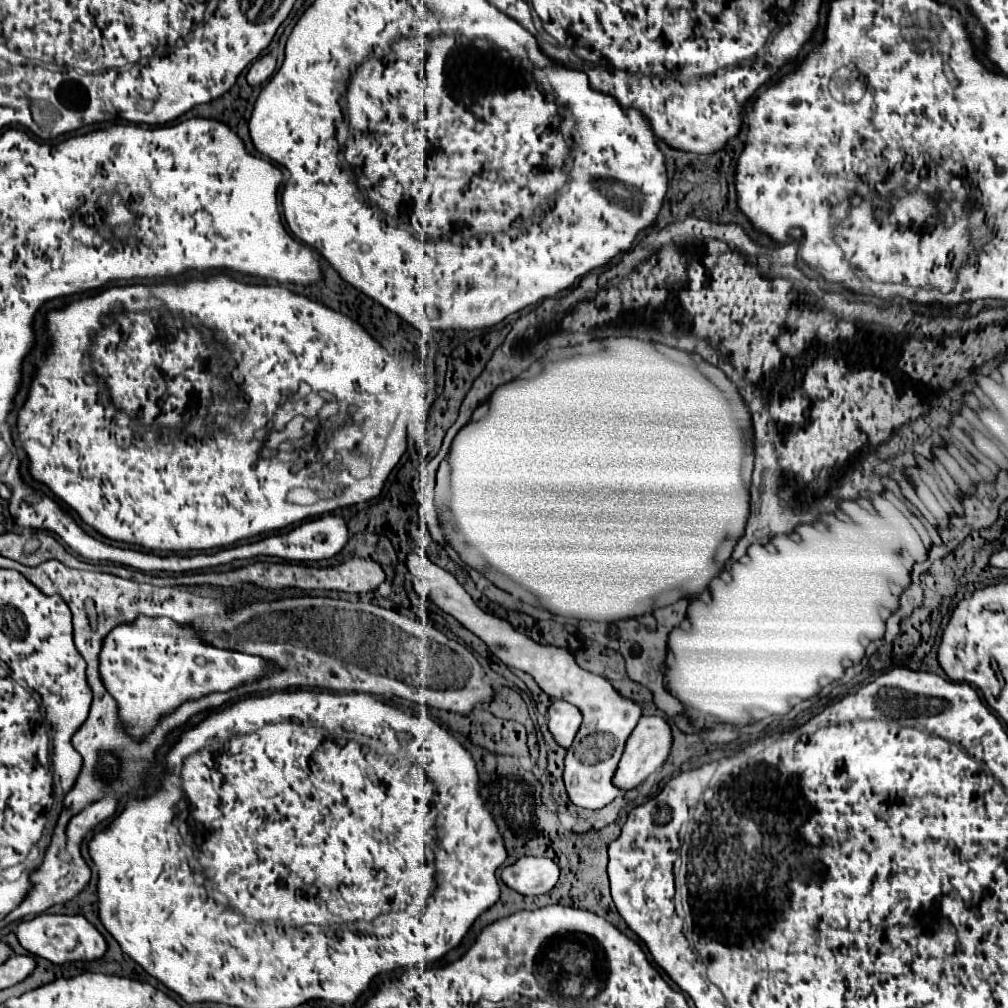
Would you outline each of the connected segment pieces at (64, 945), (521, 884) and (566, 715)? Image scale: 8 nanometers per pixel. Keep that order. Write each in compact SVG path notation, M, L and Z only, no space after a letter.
M37 915L35 919L21 921L15 935L29 955L47 959L53 965L63 965L71 961L93 961L99 959L103 951L107 951L103 935L81 915Z
M521 857L515 865L501 871L501 879L521 895L549 893L559 875L559 865L547 857Z
M553 701L549 707L549 717L547 717L547 727L557 741L559 747L567 749L573 743L575 731L579 729L581 715L575 705L569 705L567 701Z

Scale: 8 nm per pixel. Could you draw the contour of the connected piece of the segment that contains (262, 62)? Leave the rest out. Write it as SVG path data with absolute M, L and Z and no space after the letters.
M263 55L261 59L257 59L257 61L251 65L251 69L249 69L249 73L247 73L247 83L249 83L251 87L257 87L257 85L265 83L265 81L273 75L273 69L275 69L275 57Z

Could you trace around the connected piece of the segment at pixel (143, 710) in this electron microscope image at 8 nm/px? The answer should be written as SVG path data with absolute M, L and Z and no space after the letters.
M139 619L135 627L115 627L115 631L111 631L111 635L103 641L101 649L103 683L119 703L119 715L133 737L143 737L145 733L149 733L165 713L179 707L185 699L197 699L213 691L229 691L247 681L255 681L265 673L267 661L253 655L205 645L195 635L193 627L177 625L171 619Z

